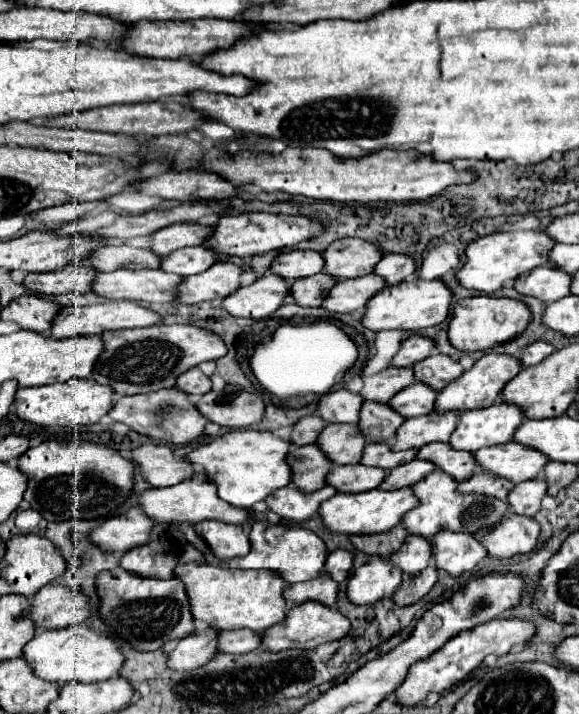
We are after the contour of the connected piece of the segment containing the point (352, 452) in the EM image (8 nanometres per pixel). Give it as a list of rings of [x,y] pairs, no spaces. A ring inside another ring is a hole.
[[[328,424],[318,436],[318,446],[334,464],[358,464],[366,448],[366,440],[358,424]]]

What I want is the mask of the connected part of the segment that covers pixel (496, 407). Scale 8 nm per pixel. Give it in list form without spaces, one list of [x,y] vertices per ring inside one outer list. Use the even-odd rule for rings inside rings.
[[[504,400],[482,410],[468,410],[460,414],[450,444],[456,450],[476,452],[484,446],[512,442],[522,420],[524,410],[516,404],[506,404]]]

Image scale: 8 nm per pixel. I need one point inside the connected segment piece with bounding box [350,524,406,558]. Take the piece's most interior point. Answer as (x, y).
(383, 545)

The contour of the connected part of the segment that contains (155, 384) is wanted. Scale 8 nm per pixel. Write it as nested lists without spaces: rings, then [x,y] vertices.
[[[154,324],[148,328],[134,328],[134,330],[122,330],[122,332],[104,332],[104,352],[96,360],[94,366],[94,380],[98,384],[108,384],[114,388],[118,396],[132,396],[132,394],[142,394],[142,392],[154,392],[162,388],[172,388],[176,384],[176,378],[184,374],[186,370],[198,366],[200,362],[206,360],[218,360],[226,356],[226,344],[224,340],[204,328],[192,326],[192,324]]]

